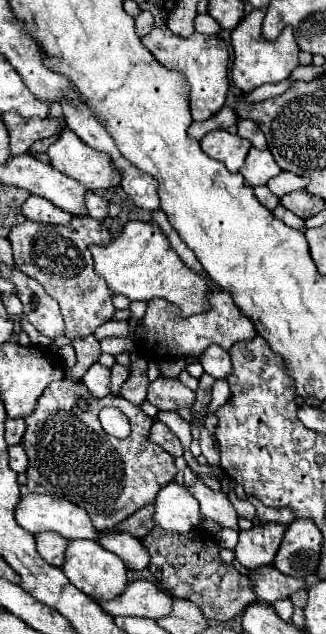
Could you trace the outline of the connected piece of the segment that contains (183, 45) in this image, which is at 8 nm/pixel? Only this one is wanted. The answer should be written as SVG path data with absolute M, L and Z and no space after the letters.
M152 29L152 33L142 39L142 43L156 57L156 61L164 63L164 67L186 75L194 121L204 121L222 109L228 93L228 47L218 35L208 37L192 33L188 39L182 39L170 33L170 29Z

